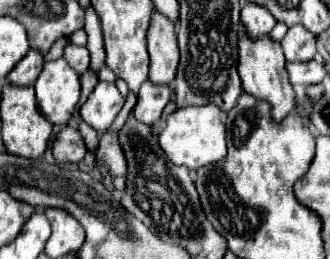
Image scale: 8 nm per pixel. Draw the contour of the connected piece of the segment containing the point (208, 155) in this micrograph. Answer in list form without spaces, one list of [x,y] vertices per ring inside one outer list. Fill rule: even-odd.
[[[217,105],[183,107],[167,117],[167,127],[159,133],[159,145],[173,165],[185,165],[191,171],[201,169],[207,163],[221,161],[227,155],[225,123]]]

